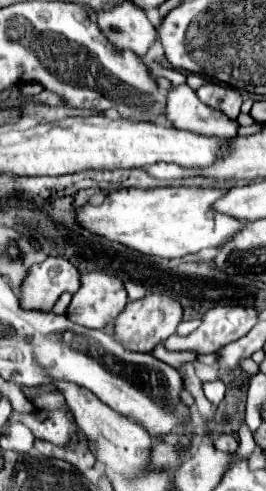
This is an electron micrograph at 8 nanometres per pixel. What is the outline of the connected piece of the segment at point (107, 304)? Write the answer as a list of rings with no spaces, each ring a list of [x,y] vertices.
[[[86,273],[82,275],[82,287],[72,297],[66,317],[82,327],[104,329],[124,311],[126,303],[128,295],[120,279],[106,273]]]

